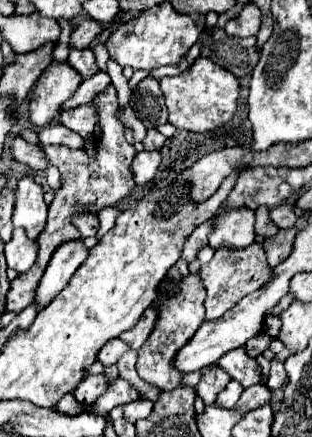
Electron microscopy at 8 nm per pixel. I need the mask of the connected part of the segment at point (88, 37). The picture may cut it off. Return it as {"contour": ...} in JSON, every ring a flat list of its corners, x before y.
{"contour":[[83,20,71,34,71,46,73,48,87,48,103,30,105,30,103,24,93,22,93,20]]}

